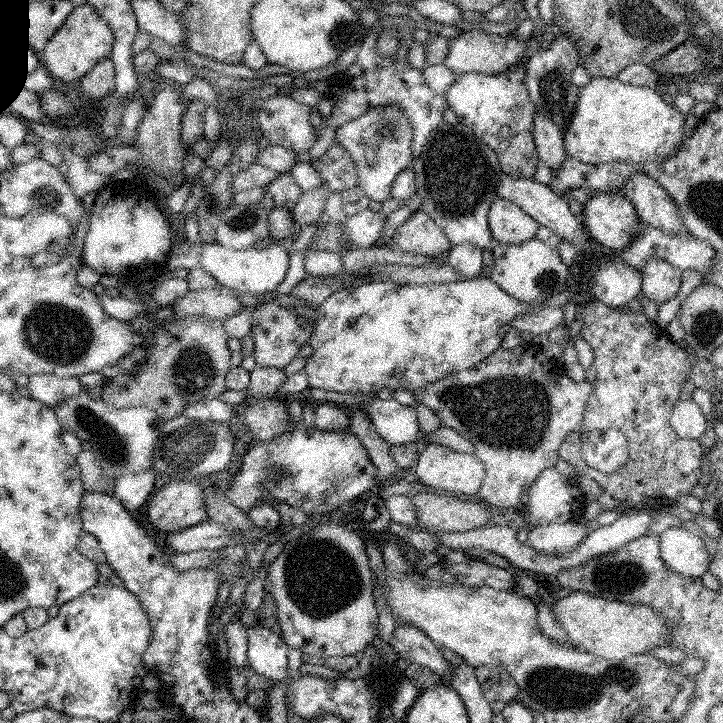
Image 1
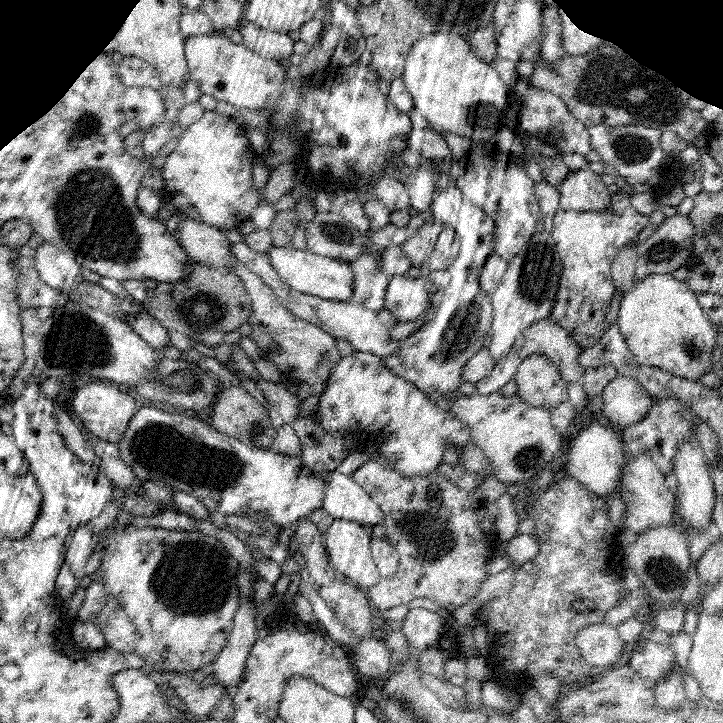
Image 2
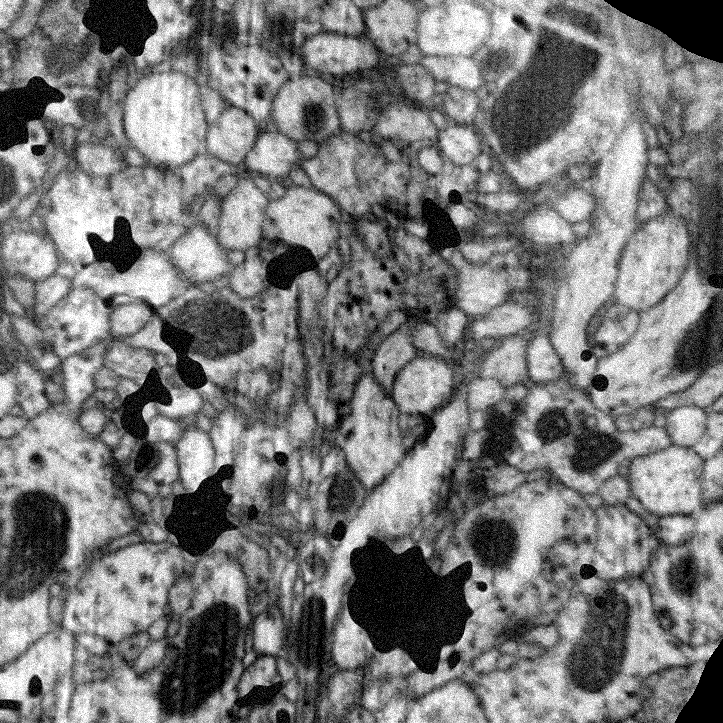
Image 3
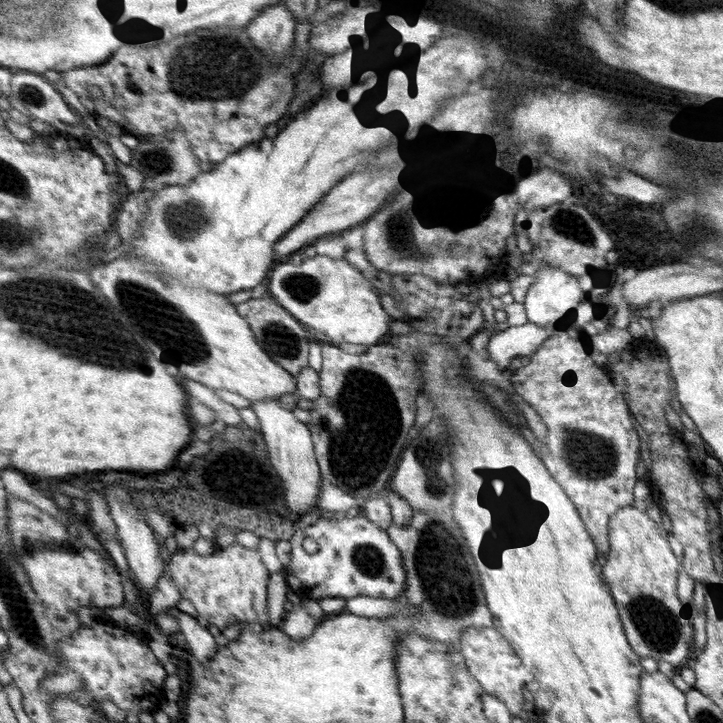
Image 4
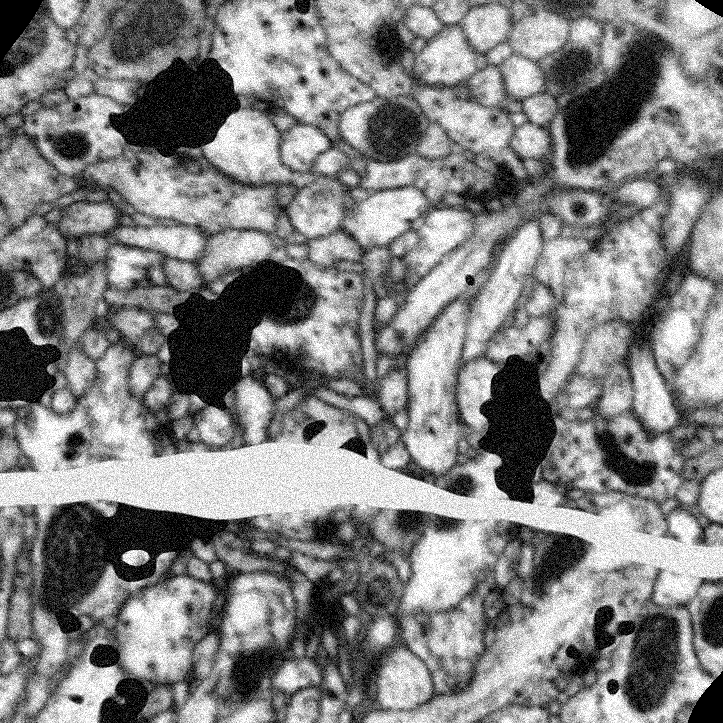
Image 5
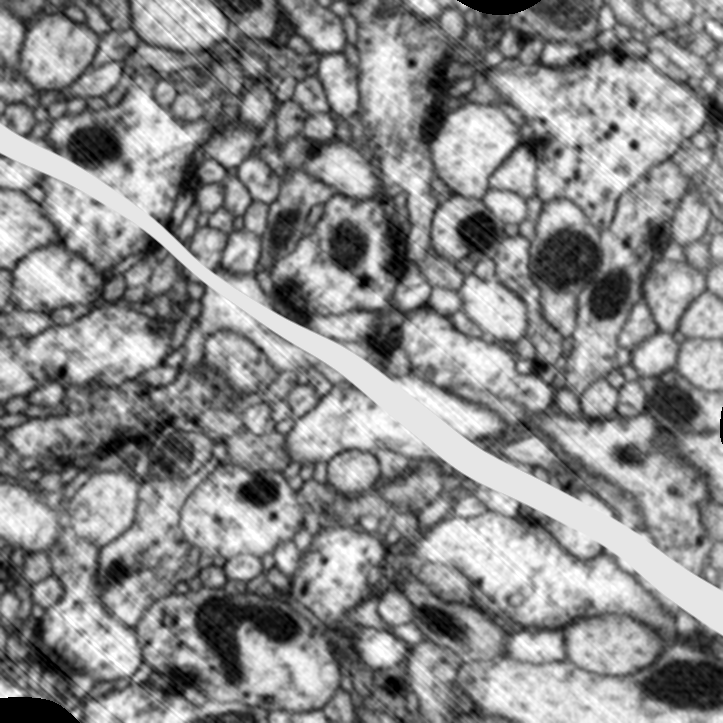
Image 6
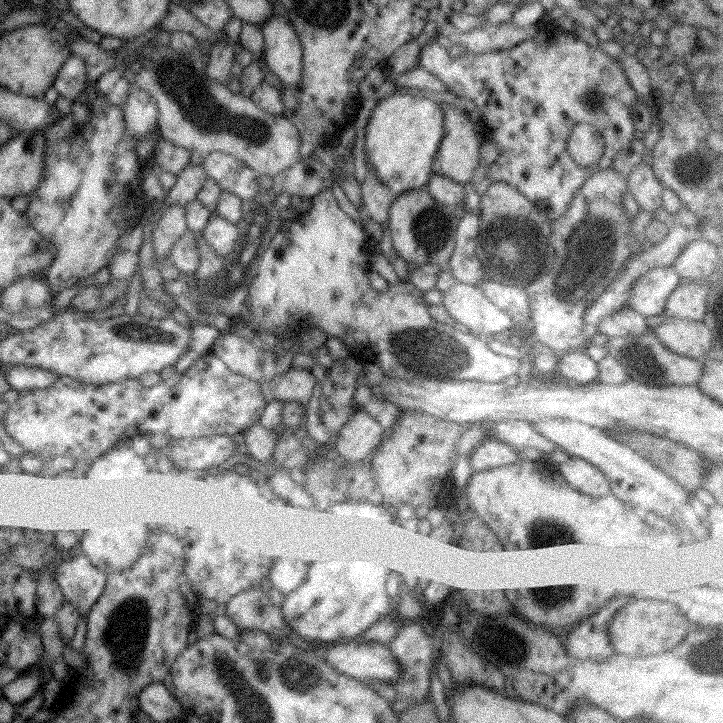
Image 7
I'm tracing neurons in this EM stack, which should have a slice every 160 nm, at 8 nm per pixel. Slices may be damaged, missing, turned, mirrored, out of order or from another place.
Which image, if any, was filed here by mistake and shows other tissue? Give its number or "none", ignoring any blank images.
4

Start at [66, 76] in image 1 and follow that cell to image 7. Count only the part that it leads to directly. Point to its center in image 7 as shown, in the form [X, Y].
[27, 59]

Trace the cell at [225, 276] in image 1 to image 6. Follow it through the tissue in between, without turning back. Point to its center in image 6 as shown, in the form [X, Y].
[243, 251]

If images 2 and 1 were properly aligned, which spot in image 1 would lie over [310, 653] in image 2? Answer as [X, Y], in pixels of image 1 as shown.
[463, 584]

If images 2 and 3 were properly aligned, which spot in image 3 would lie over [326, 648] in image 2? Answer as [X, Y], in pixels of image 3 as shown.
[539, 389]

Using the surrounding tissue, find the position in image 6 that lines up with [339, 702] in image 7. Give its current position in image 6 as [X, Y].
[312, 666]

